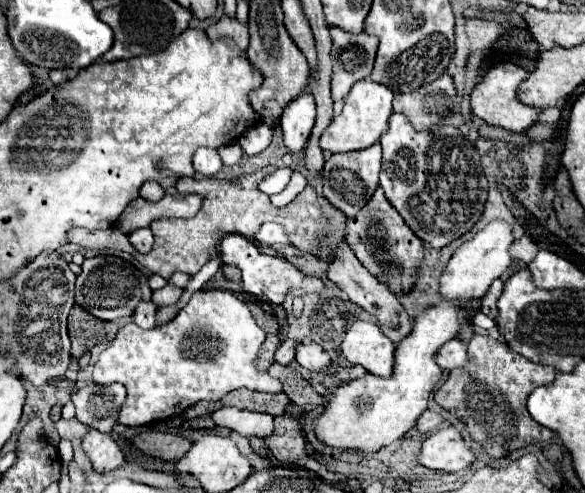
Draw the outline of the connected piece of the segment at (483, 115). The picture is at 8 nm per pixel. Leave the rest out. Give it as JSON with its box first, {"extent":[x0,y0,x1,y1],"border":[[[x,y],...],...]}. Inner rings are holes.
{"extent":[472,63,542,133],"border":[[[502,63],[494,69],[490,69],[482,81],[476,85],[476,89],[472,91],[472,113],[480,119],[484,119],[486,123],[490,125],[496,125],[496,127],[504,127],[508,131],[514,131],[514,133],[526,133],[534,123],[538,123],[538,117],[542,113],[542,109],[538,107],[530,107],[530,105],[524,105],[516,91],[518,91],[518,85],[528,79],[528,71],[514,65],[514,63]]]}

